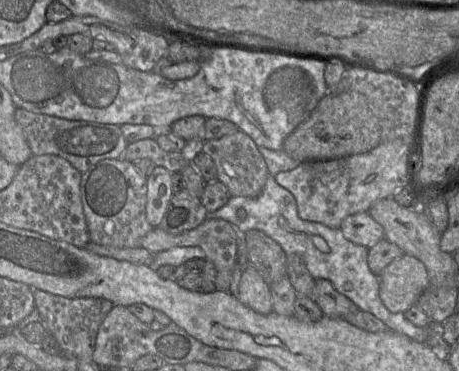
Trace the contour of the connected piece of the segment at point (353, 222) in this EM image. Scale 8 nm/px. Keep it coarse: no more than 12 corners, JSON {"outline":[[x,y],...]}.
{"outline":[[368,212],[349,215],[340,229],[346,239],[367,248],[385,238]]}

